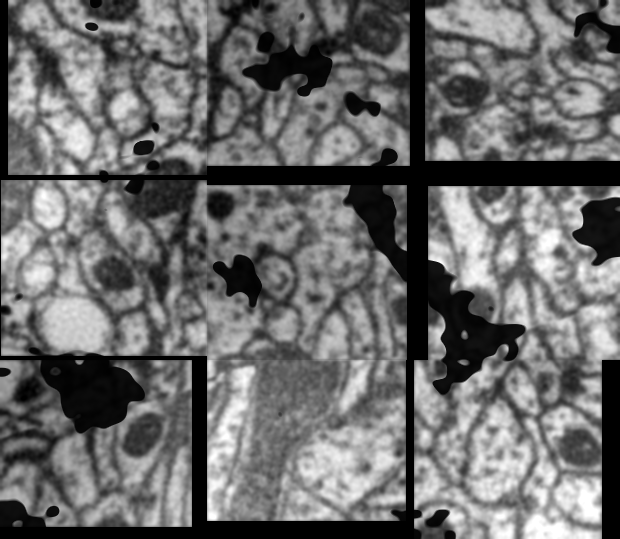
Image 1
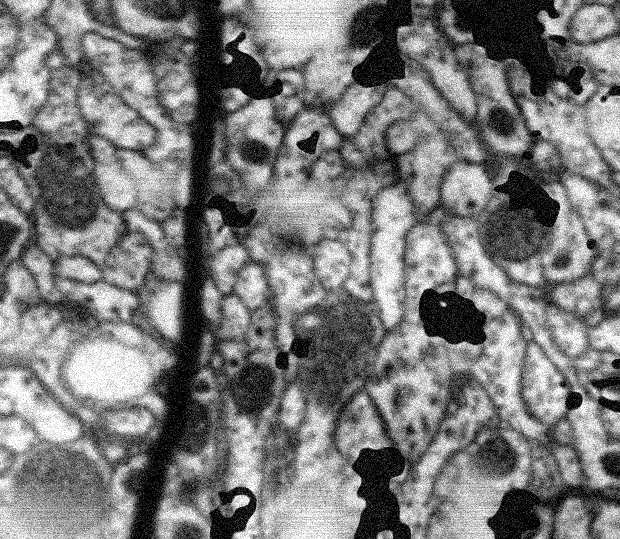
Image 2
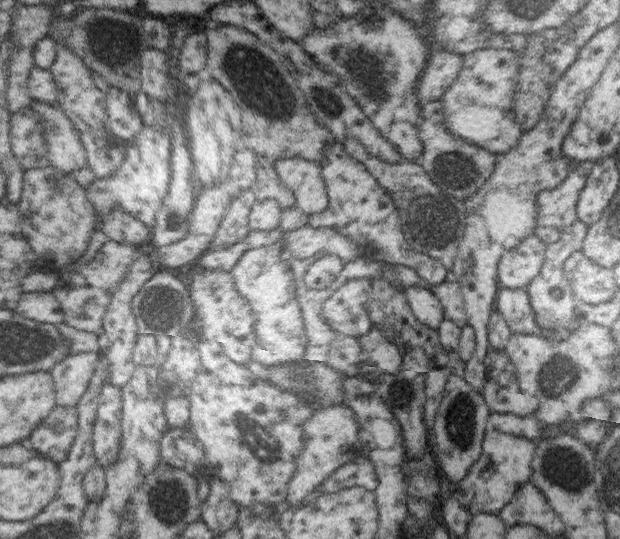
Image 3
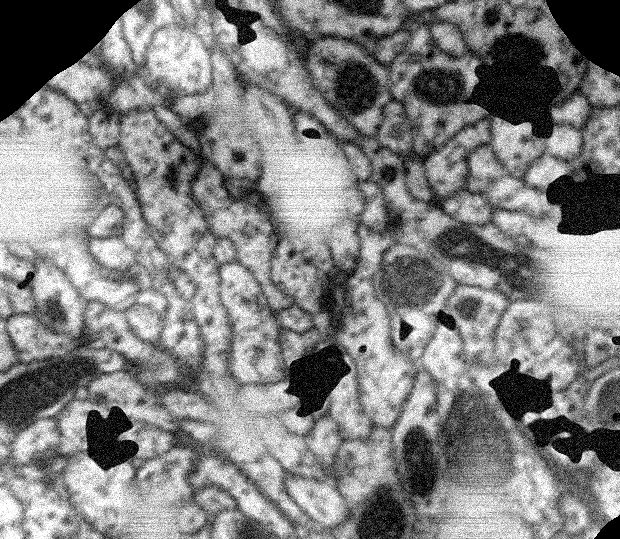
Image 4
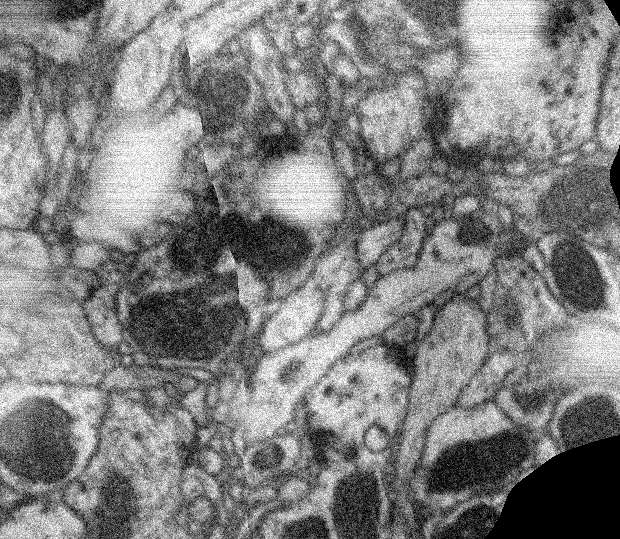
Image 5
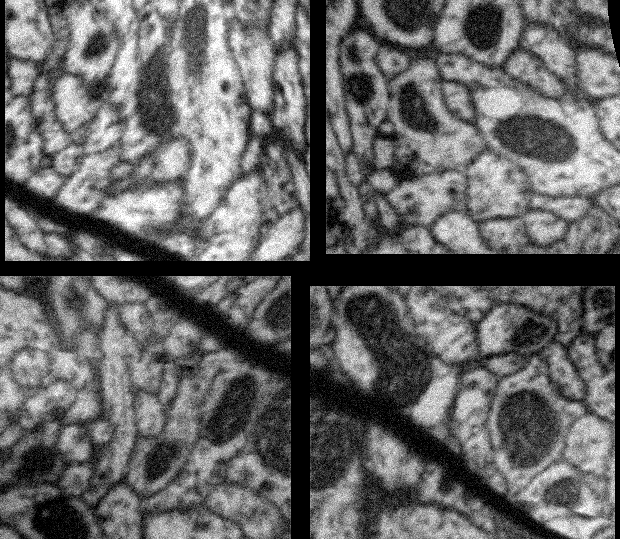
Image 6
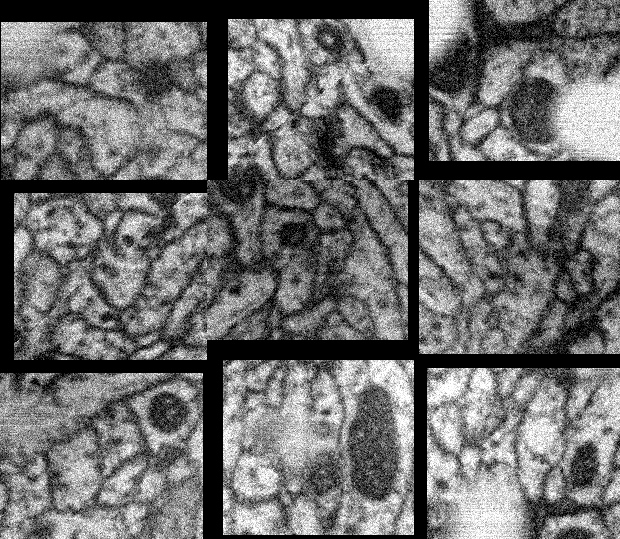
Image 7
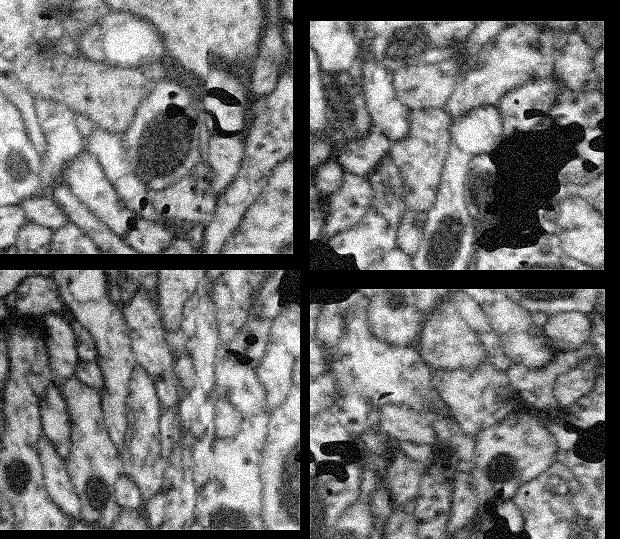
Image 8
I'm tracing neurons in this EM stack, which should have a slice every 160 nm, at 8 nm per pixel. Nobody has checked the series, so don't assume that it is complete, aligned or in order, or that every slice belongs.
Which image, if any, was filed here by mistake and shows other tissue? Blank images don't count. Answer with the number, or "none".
5

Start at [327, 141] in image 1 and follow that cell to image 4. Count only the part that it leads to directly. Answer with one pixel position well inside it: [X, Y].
[345, 412]

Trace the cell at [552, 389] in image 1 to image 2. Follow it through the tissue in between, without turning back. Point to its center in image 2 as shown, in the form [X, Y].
[583, 297]

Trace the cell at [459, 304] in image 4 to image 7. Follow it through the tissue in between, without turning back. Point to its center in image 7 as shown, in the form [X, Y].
[498, 145]

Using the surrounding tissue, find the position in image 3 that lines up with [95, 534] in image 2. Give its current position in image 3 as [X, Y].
[611, 522]

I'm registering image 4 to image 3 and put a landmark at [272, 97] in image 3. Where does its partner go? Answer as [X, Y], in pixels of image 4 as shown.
[376, 492]

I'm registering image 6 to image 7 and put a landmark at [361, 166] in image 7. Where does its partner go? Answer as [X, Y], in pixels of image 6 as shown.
[183, 342]

